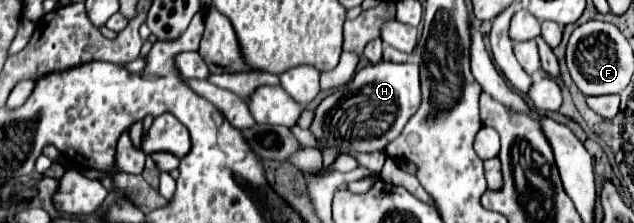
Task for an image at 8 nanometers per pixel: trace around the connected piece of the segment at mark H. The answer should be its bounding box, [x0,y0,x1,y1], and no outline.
[310,62,420,156]

